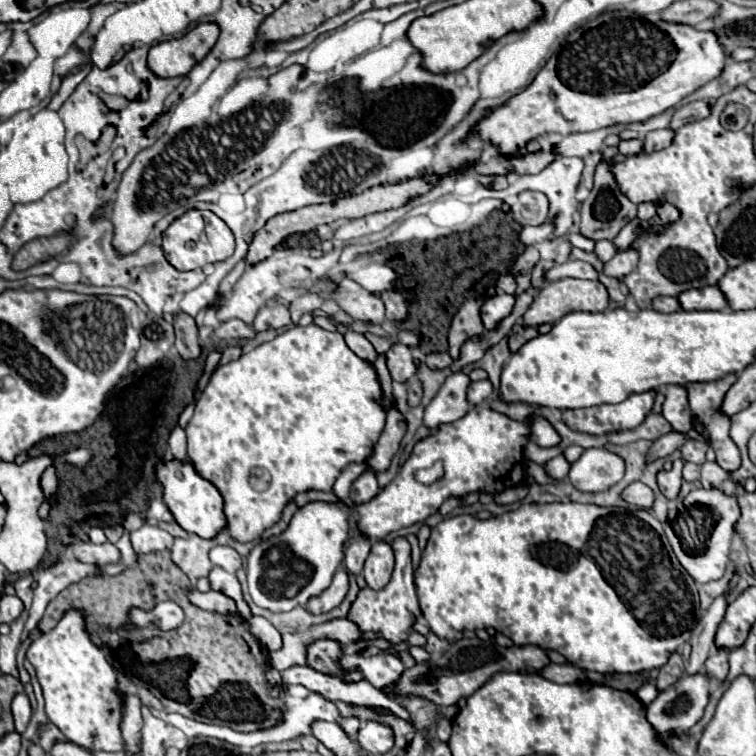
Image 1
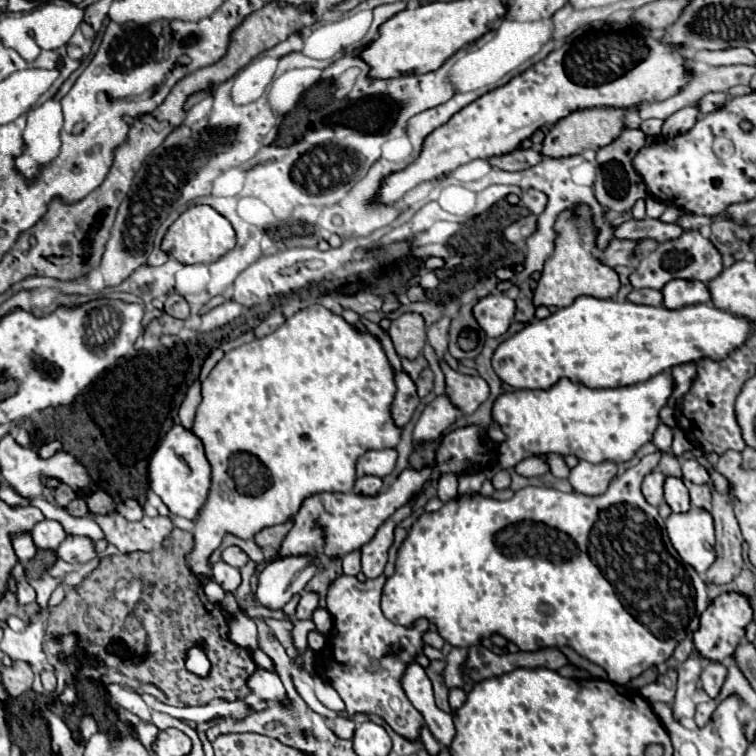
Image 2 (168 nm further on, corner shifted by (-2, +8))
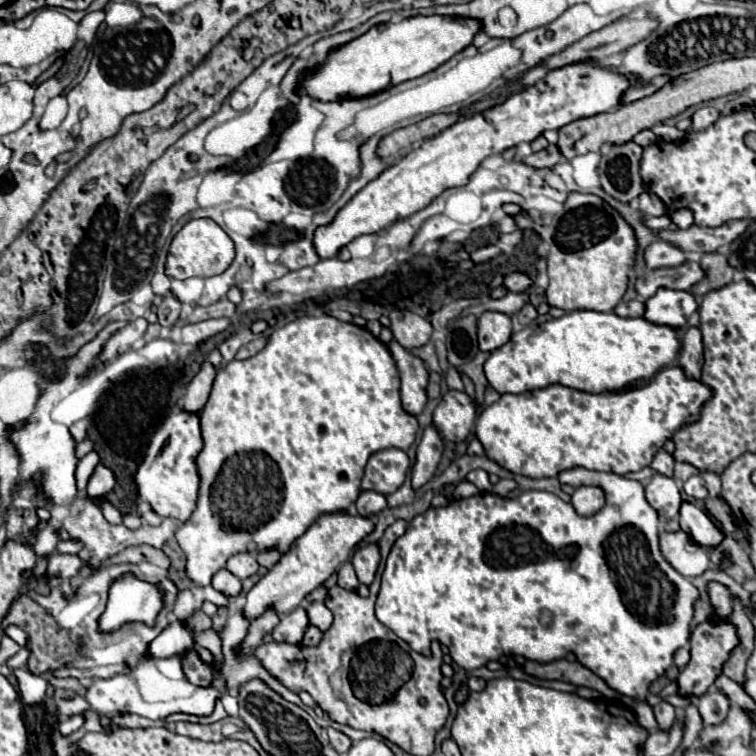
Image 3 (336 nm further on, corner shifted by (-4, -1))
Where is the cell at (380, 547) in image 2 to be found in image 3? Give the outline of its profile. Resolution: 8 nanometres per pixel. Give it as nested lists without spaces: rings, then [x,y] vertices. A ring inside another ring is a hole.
[[[367,544],[363,548],[359,548],[353,556],[351,556],[351,564],[355,568],[355,574],[359,578],[359,582],[367,584],[373,582],[373,576],[375,576],[375,570],[377,570],[377,564],[379,564],[379,550],[377,550],[377,544]]]

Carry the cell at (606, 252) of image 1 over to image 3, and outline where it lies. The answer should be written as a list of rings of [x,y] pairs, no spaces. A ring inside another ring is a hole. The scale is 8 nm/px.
[[[751,220],[745,222],[727,222],[725,226],[719,228],[701,228],[701,226],[691,226],[687,230],[661,230],[661,238],[679,246],[681,250],[701,256],[705,252],[715,252],[721,246],[727,246],[733,242],[733,238],[741,236],[745,232],[745,226],[749,226]]]

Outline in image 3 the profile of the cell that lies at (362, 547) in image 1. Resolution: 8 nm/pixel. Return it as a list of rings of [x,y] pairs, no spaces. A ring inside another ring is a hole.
[[[345,562],[345,564],[341,566],[337,584],[339,584],[341,588],[345,588],[345,590],[357,590],[357,586],[359,586],[359,580],[357,580],[357,576],[355,576],[355,570],[353,570],[351,562]]]

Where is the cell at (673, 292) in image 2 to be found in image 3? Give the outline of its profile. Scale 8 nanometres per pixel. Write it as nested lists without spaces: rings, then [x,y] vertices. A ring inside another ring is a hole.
[[[667,288],[657,290],[657,294],[647,298],[643,304],[645,304],[645,314],[643,314],[645,320],[659,326],[671,326],[677,330],[683,330],[691,314],[697,310],[693,294]]]

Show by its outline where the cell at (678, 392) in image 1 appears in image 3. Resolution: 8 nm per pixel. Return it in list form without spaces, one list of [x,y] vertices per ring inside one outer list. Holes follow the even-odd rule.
[[[687,326],[681,338],[681,350],[679,350],[679,362],[677,362],[689,378],[699,380],[701,378],[701,366],[703,366],[703,342],[701,342],[701,330],[699,326]]]

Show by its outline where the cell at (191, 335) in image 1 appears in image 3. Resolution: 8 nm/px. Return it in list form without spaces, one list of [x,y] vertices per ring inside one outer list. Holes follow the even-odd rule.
[[[165,296],[157,308],[157,316],[159,316],[161,326],[165,328],[175,326],[181,316],[181,302],[175,296]]]

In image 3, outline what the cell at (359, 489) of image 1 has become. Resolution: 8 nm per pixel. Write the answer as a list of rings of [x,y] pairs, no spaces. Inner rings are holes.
[[[361,492],[355,506],[357,506],[359,516],[371,518],[373,514],[381,512],[387,506],[387,500],[383,494],[377,494],[377,492]]]

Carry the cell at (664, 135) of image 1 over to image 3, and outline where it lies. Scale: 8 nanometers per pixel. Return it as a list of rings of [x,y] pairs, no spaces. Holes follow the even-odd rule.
[[[701,106],[701,108],[691,116],[691,120],[693,120],[693,130],[705,130],[705,128],[711,126],[719,116],[721,116],[721,112],[719,112],[717,108],[713,108],[713,106]]]

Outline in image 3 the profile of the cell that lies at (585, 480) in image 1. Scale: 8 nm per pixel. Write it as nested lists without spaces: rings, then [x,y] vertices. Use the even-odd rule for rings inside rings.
[[[579,486],[579,488],[575,488],[575,492],[571,496],[571,504],[573,504],[577,514],[581,514],[581,516],[593,516],[595,512],[599,512],[603,508],[605,496],[603,496],[601,488]]]

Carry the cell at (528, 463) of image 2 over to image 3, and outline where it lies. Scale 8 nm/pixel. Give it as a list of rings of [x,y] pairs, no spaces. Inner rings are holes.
[[[585,468],[565,470],[557,478],[561,484],[600,487],[605,492],[605,506],[591,518],[585,518],[585,516],[579,516],[571,504],[565,504],[559,496],[555,496],[551,492],[525,490],[517,498],[501,498],[493,492],[487,492],[487,494],[479,492],[471,498],[451,500],[447,506],[441,506],[441,508],[429,508],[427,512],[415,516],[409,522],[407,532],[401,538],[397,538],[397,542],[393,544],[393,548],[387,556],[387,566],[385,566],[383,578],[381,578],[381,588],[379,588],[377,602],[375,602],[375,616],[381,624],[385,624],[389,630],[393,630],[399,638],[403,638],[419,654],[425,654],[429,650],[431,642],[439,640],[443,646],[449,648],[451,658],[467,672],[481,668],[489,660],[497,660],[499,656],[505,656],[505,654],[519,654],[519,656],[525,656],[535,662],[553,662],[553,660],[565,658],[569,652],[573,652],[577,656],[577,660],[583,666],[587,666],[591,672],[595,672],[599,678],[603,678],[609,688],[617,690],[623,696],[633,698],[633,702],[635,702],[633,712],[635,712],[639,726],[643,726],[647,732],[653,732],[653,730],[657,730],[657,722],[655,722],[653,710],[647,704],[645,696],[649,692],[649,684],[653,680],[657,680],[673,664],[675,650],[689,644],[689,624],[693,618],[693,602],[699,598],[699,592],[685,576],[681,576],[677,570],[673,570],[673,566],[669,566],[669,562],[665,562],[665,558],[661,556],[657,512],[645,500],[643,486],[637,480],[629,480],[629,478],[623,478],[613,472],[591,471],[585,470]],[[543,610],[547,610],[551,614],[549,624],[541,624]]]

